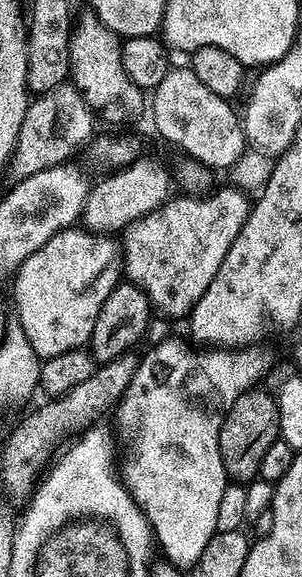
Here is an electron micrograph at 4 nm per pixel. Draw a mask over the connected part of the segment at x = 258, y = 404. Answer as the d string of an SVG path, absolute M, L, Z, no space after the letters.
M253 389L242 393L238 401L226 413L224 424L220 430L220 452L222 465L226 469L229 480L247 485L255 480L259 473L262 457L267 449L276 441L280 433L280 414L275 394L267 395L261 389Z

